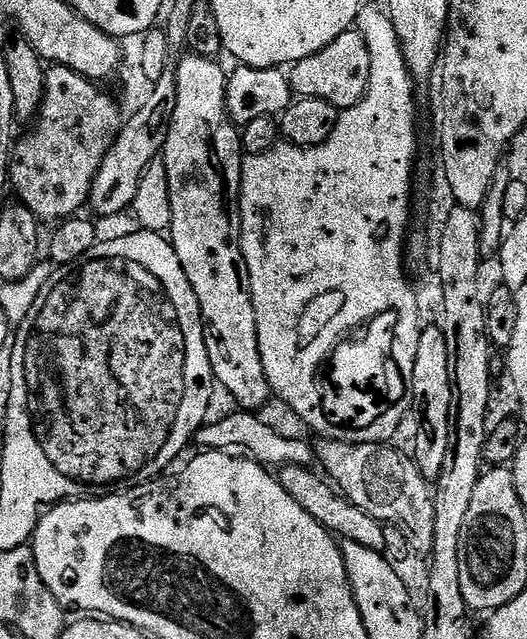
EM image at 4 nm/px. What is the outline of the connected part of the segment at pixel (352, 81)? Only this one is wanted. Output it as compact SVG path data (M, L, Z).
M357 28L346 30L333 44L305 56L305 60L290 67L292 95L300 99L316 98L327 101L340 112L353 108L364 98L369 88L369 44Z

